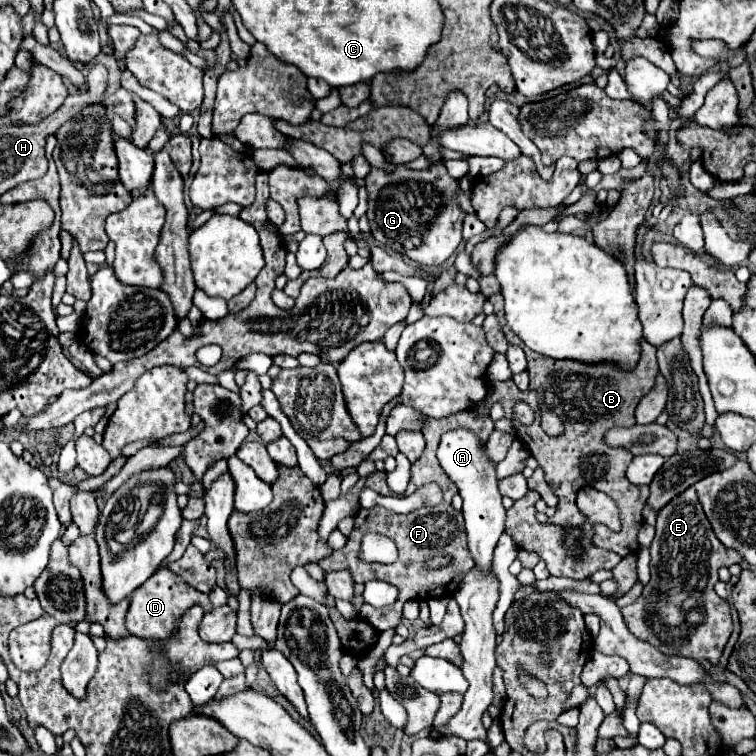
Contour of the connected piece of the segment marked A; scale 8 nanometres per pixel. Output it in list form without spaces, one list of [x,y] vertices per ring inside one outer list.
[[[462,427],[446,431],[440,437],[438,461],[444,473],[450,477],[450,481],[458,487],[458,495],[464,501],[462,515],[466,521],[468,549],[474,557],[474,563],[486,571],[492,565],[492,553],[500,535],[504,533],[504,521],[506,521],[506,509],[502,505],[502,495],[498,491],[496,463],[488,459],[484,441],[476,433]]]

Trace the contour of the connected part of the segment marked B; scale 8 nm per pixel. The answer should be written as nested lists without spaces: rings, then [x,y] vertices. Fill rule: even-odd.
[[[500,293],[492,295],[488,301],[494,305],[494,311],[500,319],[500,325],[502,325],[502,331],[504,331],[508,343],[520,345],[526,353],[526,359],[528,359],[530,389],[526,393],[512,391],[512,395],[504,395],[502,405],[504,405],[506,415],[512,419],[512,425],[514,425],[520,441],[524,445],[528,445],[528,451],[544,469],[548,485],[552,487],[552,491],[560,499],[554,517],[550,517],[546,523],[580,525],[580,513],[576,507],[576,493],[582,487],[594,487],[594,489],[600,489],[602,493],[606,493],[618,505],[620,519],[622,519],[622,531],[616,533],[616,545],[606,545],[606,537],[592,539],[594,545],[614,551],[620,557],[636,553],[640,549],[636,535],[644,523],[642,509],[648,499],[648,487],[630,485],[630,481],[624,477],[630,461],[624,461],[624,451],[616,453],[616,449],[610,449],[602,441],[602,433],[606,433],[606,429],[614,427],[614,425],[622,425],[622,427],[634,425],[636,405],[640,403],[642,395],[646,395],[654,387],[654,381],[658,375],[656,349],[650,343],[642,341],[642,357],[640,357],[636,369],[630,373],[622,373],[614,365],[580,365],[580,361],[554,361],[554,359],[548,359],[544,355],[534,353],[532,349],[528,349],[520,341],[520,337],[516,337],[510,331],[510,327],[506,325],[506,319],[504,319],[504,297]],[[542,387],[544,387],[548,405],[560,417],[566,417],[566,433],[560,437],[548,437],[540,427],[540,407],[538,407],[536,399],[538,399],[538,389],[542,389]],[[516,401],[524,401],[534,409],[536,419],[532,425],[516,425],[516,419],[514,419],[514,403]]]

